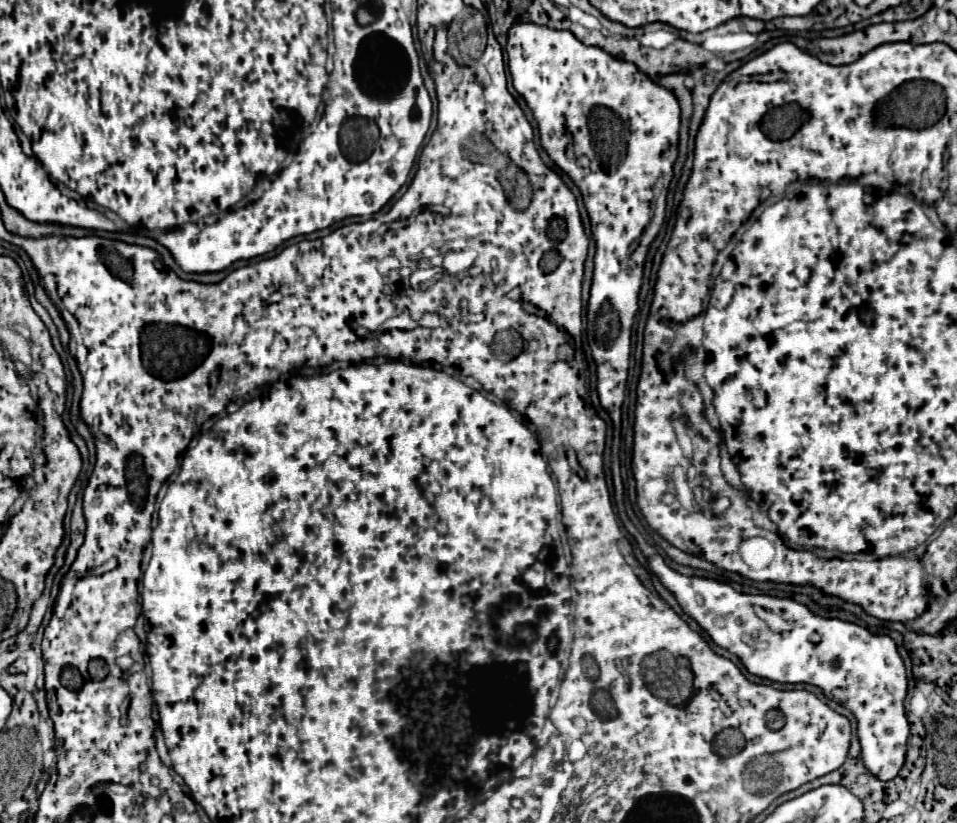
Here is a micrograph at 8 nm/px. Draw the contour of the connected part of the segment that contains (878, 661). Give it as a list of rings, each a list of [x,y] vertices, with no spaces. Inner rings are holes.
[[[647,547],[641,549],[645,549],[647,557],[653,557],[649,568],[656,576],[660,575],[661,583],[677,597],[685,613],[691,615],[717,645],[735,653],[749,673],[779,683],[817,685],[825,695],[831,695],[833,689],[845,689],[849,709],[857,719],[857,735],[865,767],[881,781],[891,781],[899,775],[909,739],[909,721],[903,705],[907,695],[907,673],[891,637],[873,635],[865,627],[837,617],[819,617],[793,599],[773,599],[773,596],[765,595],[747,597],[727,583],[684,576],[670,568],[659,554],[655,555],[655,551],[649,551]],[[756,605],[787,615],[793,629],[784,633],[771,631],[765,621],[755,615]]]

